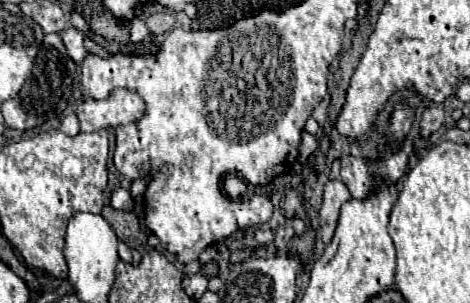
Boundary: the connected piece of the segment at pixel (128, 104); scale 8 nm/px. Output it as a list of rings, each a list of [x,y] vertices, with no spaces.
[[[116,89],[106,101],[88,99],[78,105],[76,115],[84,133],[128,125],[144,113],[144,101],[128,89]]]

